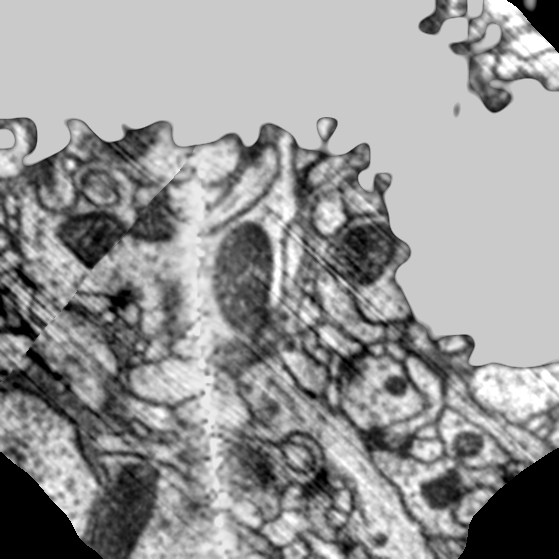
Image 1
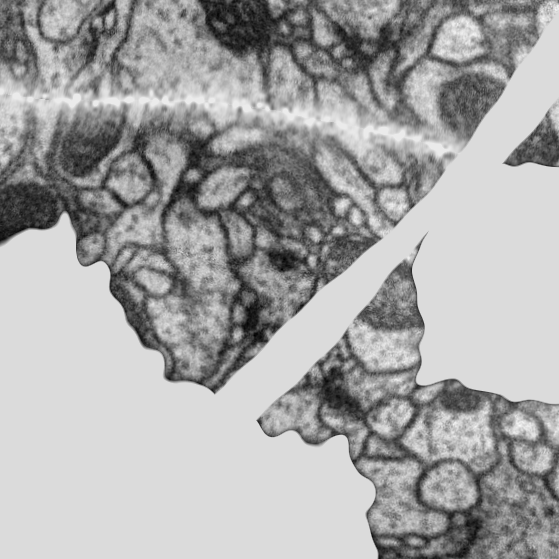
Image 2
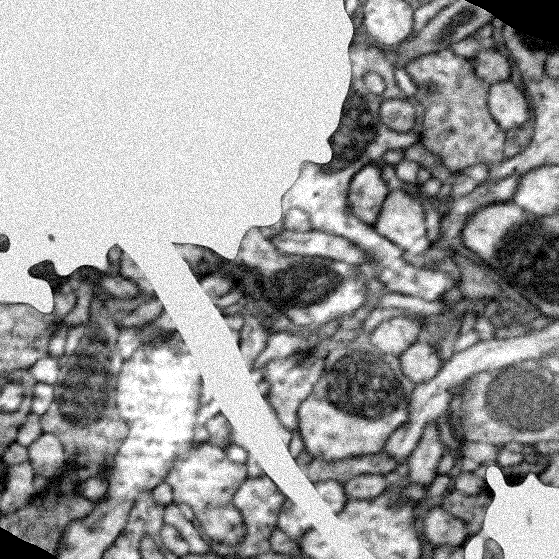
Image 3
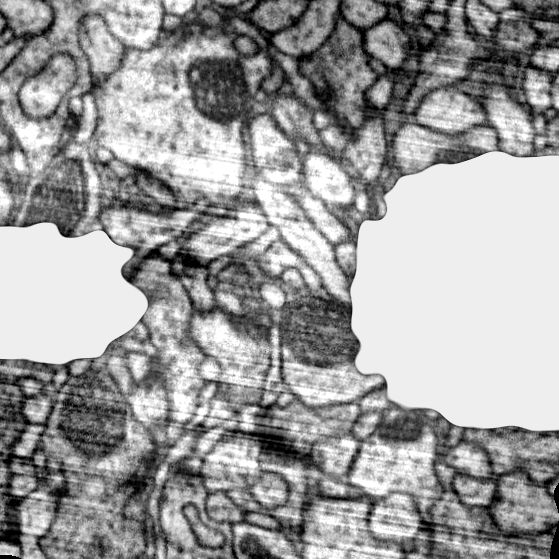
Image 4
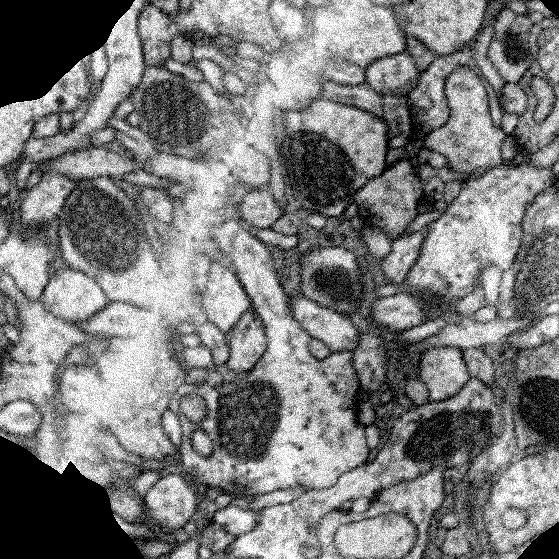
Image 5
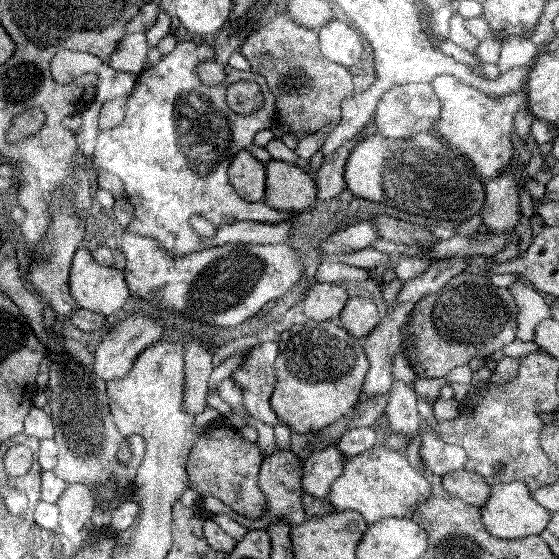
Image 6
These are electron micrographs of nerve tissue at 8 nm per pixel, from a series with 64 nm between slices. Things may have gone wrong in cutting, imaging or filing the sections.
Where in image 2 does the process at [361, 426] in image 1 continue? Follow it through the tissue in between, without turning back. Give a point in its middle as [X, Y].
[291, 417]

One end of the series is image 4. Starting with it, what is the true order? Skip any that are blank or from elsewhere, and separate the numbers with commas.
4, 2, 5, 3, 6, 1

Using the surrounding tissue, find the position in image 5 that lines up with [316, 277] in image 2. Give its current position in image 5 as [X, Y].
[360, 190]

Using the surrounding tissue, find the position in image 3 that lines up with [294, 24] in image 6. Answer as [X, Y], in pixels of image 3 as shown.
[467, 66]

